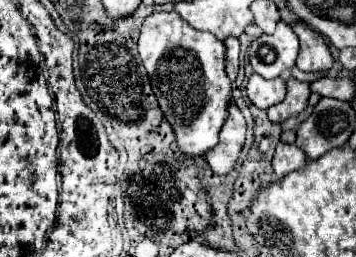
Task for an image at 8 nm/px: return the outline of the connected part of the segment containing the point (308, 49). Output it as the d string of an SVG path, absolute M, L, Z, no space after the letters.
M296 22L292 28L300 40L300 54L298 54L296 66L304 72L330 70L334 66L334 60L330 56L330 50L324 38L302 22Z

